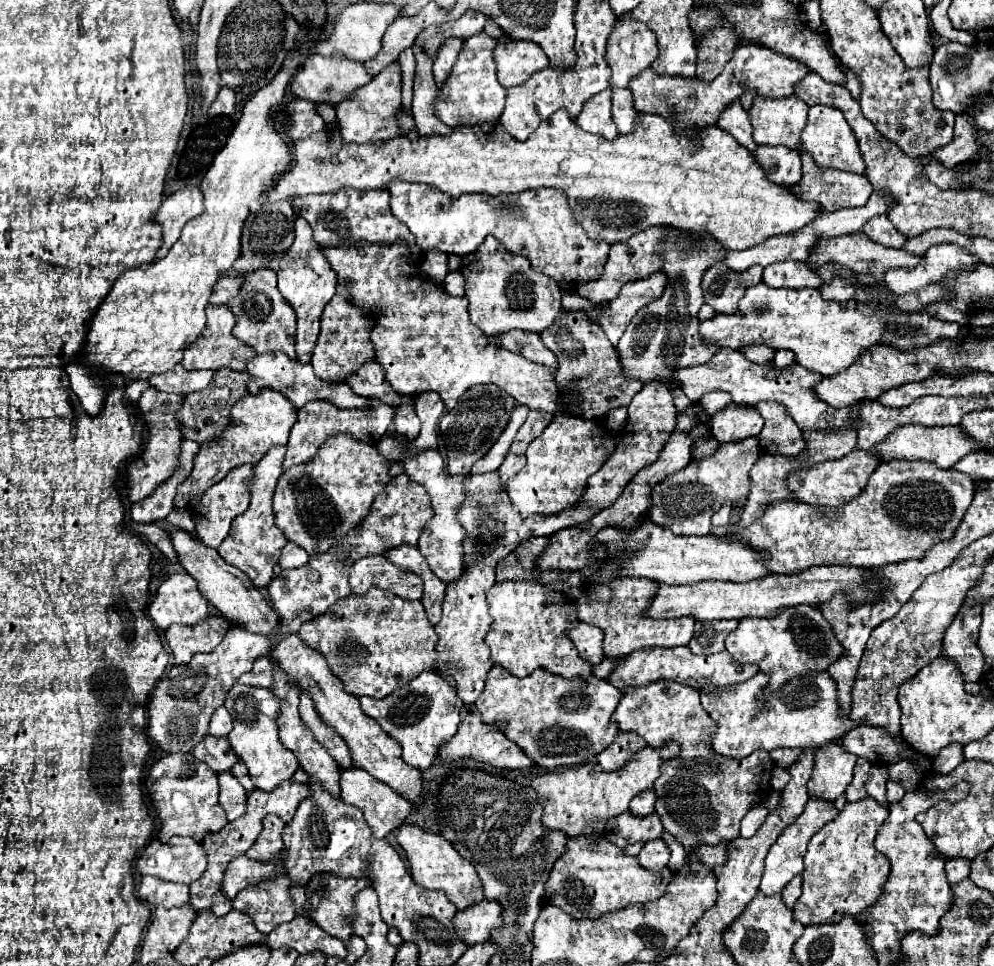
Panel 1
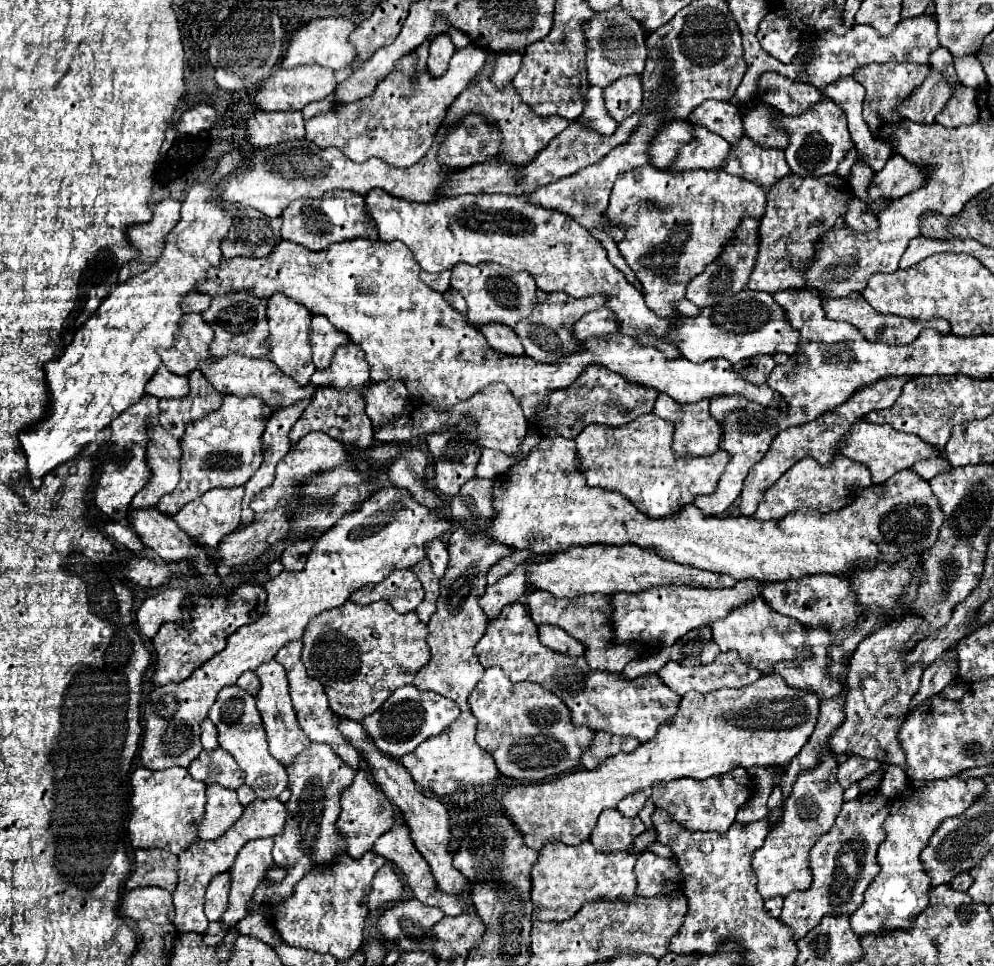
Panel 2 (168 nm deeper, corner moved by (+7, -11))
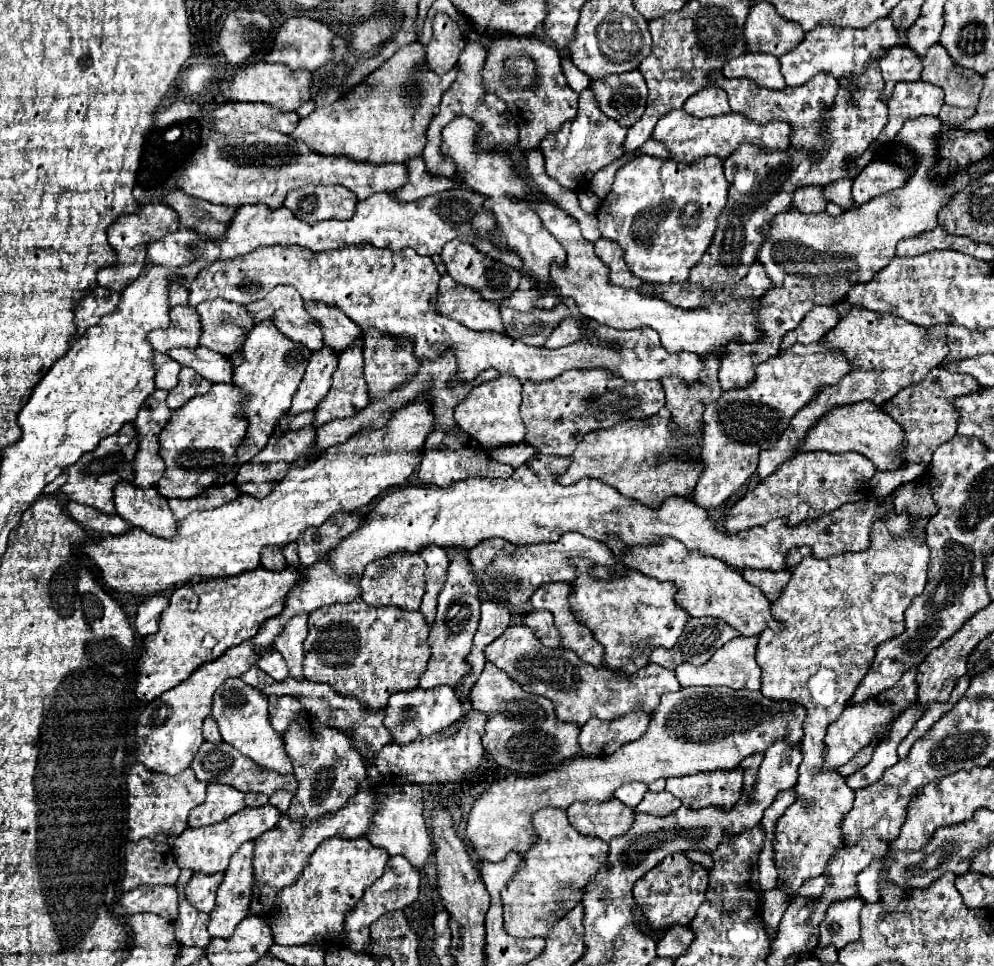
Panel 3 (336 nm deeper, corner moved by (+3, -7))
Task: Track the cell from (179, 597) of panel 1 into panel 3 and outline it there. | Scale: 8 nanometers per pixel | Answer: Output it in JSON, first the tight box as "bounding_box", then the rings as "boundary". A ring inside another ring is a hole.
{"bounding_box":[134,595,168,637],"boundary":[[[166,595],[146,597],[146,599],[138,605],[138,611],[136,611],[136,619],[134,619],[136,633],[142,635],[142,637],[156,633],[156,629],[158,629],[158,619],[160,619],[160,615],[162,615],[162,611],[164,611],[166,607],[168,607],[168,597],[166,597]]]}

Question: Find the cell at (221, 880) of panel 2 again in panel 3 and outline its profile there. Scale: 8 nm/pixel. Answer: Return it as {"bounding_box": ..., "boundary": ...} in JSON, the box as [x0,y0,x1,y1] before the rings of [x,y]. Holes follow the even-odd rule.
{"bounding_box":[184,873,222,913],"boundary":[[[194,873],[188,881],[188,885],[184,887],[184,895],[186,901],[196,907],[198,911],[210,913],[214,907],[214,897],[216,897],[216,889],[222,881],[222,873],[212,873],[212,875],[204,875],[204,873]]]}

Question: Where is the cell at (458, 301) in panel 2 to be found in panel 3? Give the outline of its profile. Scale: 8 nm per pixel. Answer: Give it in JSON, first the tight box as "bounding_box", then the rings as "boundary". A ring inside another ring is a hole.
{"bounding_box":[434,273,504,333],"boundary":[[[448,273],[440,279],[434,309],[438,313],[444,313],[446,317],[468,325],[474,331],[504,333],[498,305],[480,299],[480,293],[474,293],[474,289],[456,283]]]}

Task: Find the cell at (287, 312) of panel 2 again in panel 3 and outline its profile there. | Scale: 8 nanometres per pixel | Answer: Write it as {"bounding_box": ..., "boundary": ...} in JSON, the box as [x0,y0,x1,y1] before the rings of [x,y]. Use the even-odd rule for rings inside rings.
{"bounding_box":[234,321,308,465],"boundary":[[[262,321],[248,333],[248,339],[244,343],[244,361],[234,369],[234,385],[238,385],[246,395],[236,415],[248,421],[248,431],[236,453],[238,465],[248,463],[256,453],[260,453],[260,449],[264,449],[268,437],[274,433],[276,421],[290,409],[292,397],[304,377],[308,357],[308,349],[304,349],[304,345],[288,341],[288,337],[284,337],[272,325],[272,321]]]}

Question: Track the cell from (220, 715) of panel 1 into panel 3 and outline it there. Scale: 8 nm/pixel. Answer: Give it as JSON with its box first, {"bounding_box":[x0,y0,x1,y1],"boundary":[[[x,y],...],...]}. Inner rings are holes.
{"bounding_box":[204,717,222,743],"boundary":[[[206,717],[204,719],[204,739],[206,741],[212,741],[212,743],[220,743],[222,737],[220,737],[220,731],[218,731],[218,725],[212,717]]]}

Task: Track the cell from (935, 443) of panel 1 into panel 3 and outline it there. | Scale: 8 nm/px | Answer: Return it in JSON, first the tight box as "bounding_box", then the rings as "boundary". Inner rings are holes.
{"bounding_box":[800,401,904,471],"boundary":[[[858,401],[852,405],[830,409],[812,429],[808,429],[804,441],[800,443],[800,451],[828,451],[828,453],[848,453],[856,451],[864,457],[872,459],[876,469],[892,471],[896,469],[902,459],[904,449],[904,431],[902,427],[880,407],[872,405],[870,401]]]}

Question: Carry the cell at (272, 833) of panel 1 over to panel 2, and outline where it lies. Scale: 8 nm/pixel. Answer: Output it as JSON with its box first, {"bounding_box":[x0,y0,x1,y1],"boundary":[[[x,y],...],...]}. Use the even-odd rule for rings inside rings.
{"bounding_box":[220,837,274,927],"boundary":[[[272,837],[252,839],[238,853],[234,865],[230,867],[232,889],[230,889],[228,911],[220,919],[220,923],[224,927],[230,927],[246,917],[246,913],[248,913],[246,905],[248,905],[256,885],[268,875],[270,867],[274,865],[272,845],[274,845]]]}

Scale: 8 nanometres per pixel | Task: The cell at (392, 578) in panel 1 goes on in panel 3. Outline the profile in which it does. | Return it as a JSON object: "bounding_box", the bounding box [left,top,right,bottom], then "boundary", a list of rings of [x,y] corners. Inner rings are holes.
{"bounding_box":[360,553,426,611],"boundary":[[[398,553],[387,560],[371,563],[364,571],[364,576],[368,577],[362,577],[360,581],[362,587],[360,595],[368,605],[374,607],[394,605],[406,611],[418,611],[424,597],[424,571],[426,563],[420,559],[420,555],[410,555],[410,553]]]}

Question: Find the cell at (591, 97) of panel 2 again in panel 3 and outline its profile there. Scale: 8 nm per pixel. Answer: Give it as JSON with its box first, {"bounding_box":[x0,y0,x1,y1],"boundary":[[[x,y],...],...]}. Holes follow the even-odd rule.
{"bounding_box":[540,87,628,189],"boundary":[[[588,87],[580,93],[578,115],[572,121],[566,121],[556,133],[548,133],[548,137],[540,141],[540,149],[546,161],[546,173],[552,179],[556,179],[562,187],[568,187],[568,189],[578,189],[580,185],[588,185],[590,179],[600,169],[624,157],[622,143],[624,143],[626,133],[628,129],[620,127],[616,121],[612,121],[600,111],[594,99],[594,93]]]}

